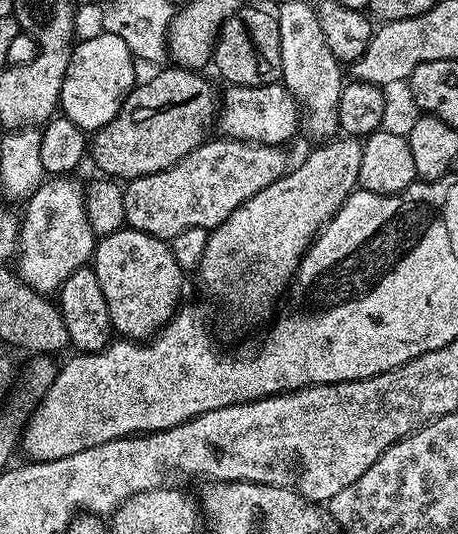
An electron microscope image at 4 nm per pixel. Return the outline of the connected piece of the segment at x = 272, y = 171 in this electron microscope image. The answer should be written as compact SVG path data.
M224 136L215 138L202 142L199 148L179 160L179 164L151 176L134 178L124 187L125 221L132 229L166 240L179 236L179 232L187 232L187 228L214 230L241 204L251 200L255 192L267 188L267 184L275 184L275 180L279 180L290 169L291 161L289 162L288 156L284 154L286 151L280 146L268 146L262 142L240 142L237 138Z

